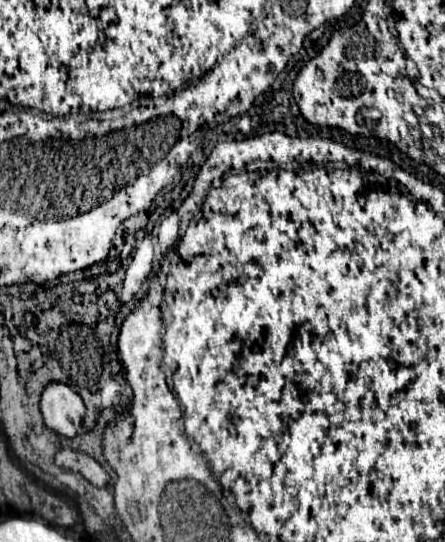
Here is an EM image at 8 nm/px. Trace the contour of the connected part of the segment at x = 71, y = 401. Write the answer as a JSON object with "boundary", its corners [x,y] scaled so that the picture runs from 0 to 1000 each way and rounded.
{"boundary":[[[117,703],[112,710],[103,710],[103,718],[94,721],[90,755],[99,780],[144,806],[166,806],[184,788],[189,744],[180,729],[148,707]]]}

